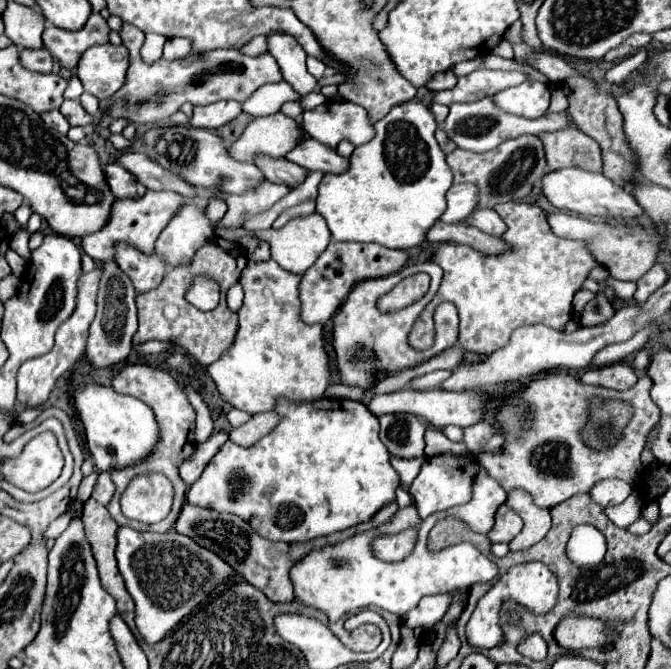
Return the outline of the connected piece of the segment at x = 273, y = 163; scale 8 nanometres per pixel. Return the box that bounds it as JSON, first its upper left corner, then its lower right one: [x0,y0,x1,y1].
[252,154,306,188]

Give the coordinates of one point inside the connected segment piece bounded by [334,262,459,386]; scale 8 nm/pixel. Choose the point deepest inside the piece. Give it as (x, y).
(368, 344)

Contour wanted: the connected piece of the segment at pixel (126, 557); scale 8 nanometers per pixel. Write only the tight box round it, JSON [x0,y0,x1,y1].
[116,526,238,644]

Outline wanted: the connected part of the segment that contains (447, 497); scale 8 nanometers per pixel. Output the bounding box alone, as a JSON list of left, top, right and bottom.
[410,454,476,518]

